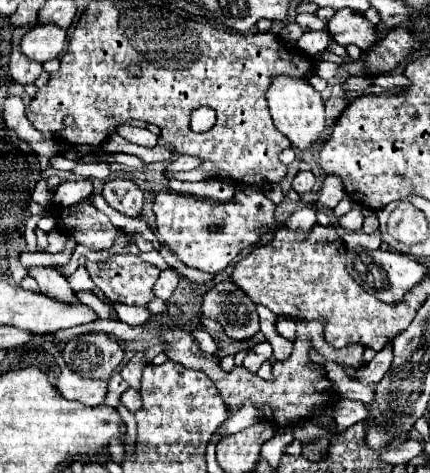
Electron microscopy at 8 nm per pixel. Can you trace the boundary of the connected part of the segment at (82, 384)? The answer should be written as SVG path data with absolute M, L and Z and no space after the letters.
M46 341L43 346L56 358L57 364L60 365L60 376L58 376L56 382L54 382L54 388L58 390L58 394L62 394L66 400L82 402L84 406L104 404L106 386L108 386L106 380L80 378L78 374L74 374L74 372L66 366L62 353L55 343Z

